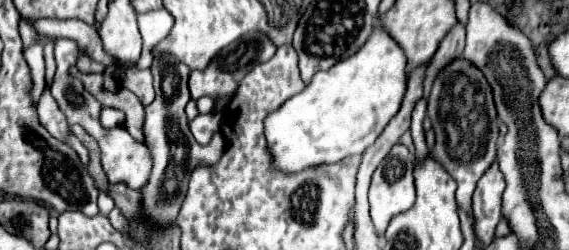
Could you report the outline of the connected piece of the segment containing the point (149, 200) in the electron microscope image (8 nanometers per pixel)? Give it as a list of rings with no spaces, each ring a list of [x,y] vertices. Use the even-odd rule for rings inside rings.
[[[163,54],[155,58],[155,62],[151,64],[151,72],[155,78],[153,84],[155,84],[157,96],[149,106],[145,106],[143,146],[151,150],[153,170],[141,194],[143,194],[143,214],[151,218],[151,226],[159,226],[159,230],[163,230],[163,226],[171,226],[177,222],[179,206],[183,204],[183,198],[187,194],[187,182],[189,182],[189,174],[193,172],[193,168],[201,162],[205,164],[217,162],[223,156],[225,140],[219,132],[217,132],[217,138],[213,138],[213,142],[209,142],[207,146],[199,146],[195,138],[191,138],[191,130],[189,130],[187,116],[185,116],[185,104],[191,100],[189,88],[187,88],[189,68],[183,62],[179,62],[177,58],[169,54]]]

